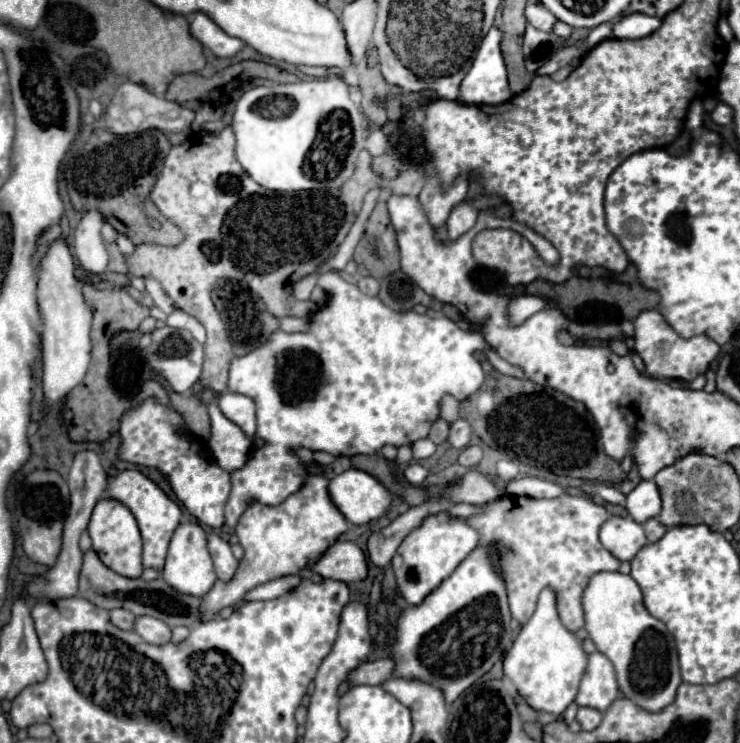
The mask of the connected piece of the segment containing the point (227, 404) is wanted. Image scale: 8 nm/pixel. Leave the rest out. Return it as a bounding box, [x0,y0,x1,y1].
[218,392,256,438]

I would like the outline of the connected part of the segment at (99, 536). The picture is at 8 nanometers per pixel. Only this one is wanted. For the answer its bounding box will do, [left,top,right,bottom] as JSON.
[88,498,142,578]

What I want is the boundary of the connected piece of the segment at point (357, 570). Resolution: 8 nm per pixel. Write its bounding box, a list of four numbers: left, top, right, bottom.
[310,540,368,584]

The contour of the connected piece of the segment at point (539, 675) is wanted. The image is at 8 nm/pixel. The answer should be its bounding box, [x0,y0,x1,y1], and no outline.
[504,588,586,716]

